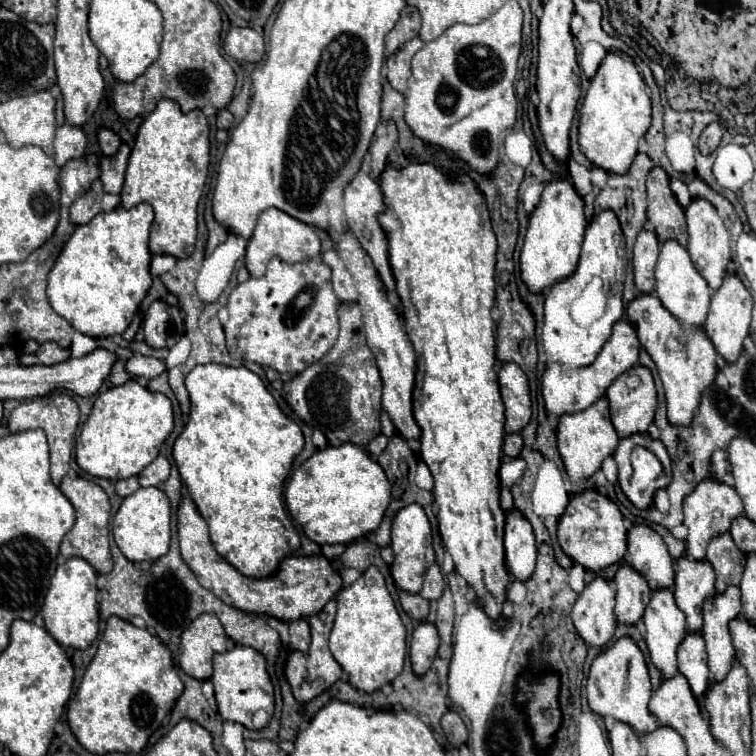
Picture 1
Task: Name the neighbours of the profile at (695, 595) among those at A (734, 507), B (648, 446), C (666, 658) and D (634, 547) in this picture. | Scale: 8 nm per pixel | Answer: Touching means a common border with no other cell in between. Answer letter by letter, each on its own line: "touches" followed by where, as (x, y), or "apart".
A: touches (695, 559)
B: apart
C: touches (680, 609)
D: touches (674, 575)

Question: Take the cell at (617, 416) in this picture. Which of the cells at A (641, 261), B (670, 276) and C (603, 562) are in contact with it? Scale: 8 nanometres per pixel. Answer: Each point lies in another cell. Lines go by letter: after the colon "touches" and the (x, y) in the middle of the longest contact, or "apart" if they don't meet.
A: apart
B: apart
C: apart

